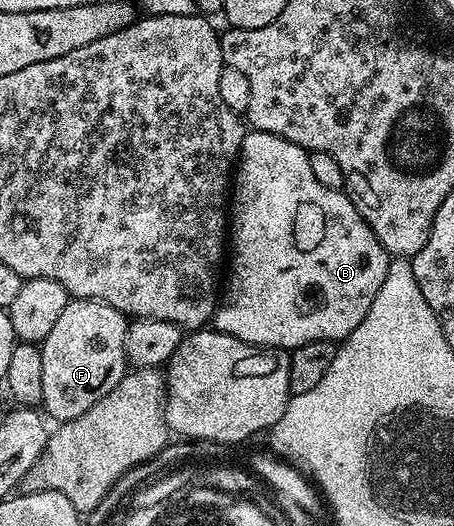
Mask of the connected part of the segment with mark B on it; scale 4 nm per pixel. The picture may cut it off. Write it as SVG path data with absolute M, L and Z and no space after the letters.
M255 131L244 134L244 141L240 144L238 164L234 169L234 184L230 189L230 260L226 265L226 284L223 286L222 296L219 298L214 314L214 328L220 333L234 335L251 345L285 351L291 351L300 345L315 341L340 343L352 334L354 327L358 327L362 319L366 319L366 311L370 311L370 303L374 303L374 295L378 295L378 287L382 287L382 279L386 279L390 254L382 247L382 243L378 243L374 231L364 222L347 192L322 187L322 183L314 179L310 171L308 154L307 149L298 147L278 135Z

